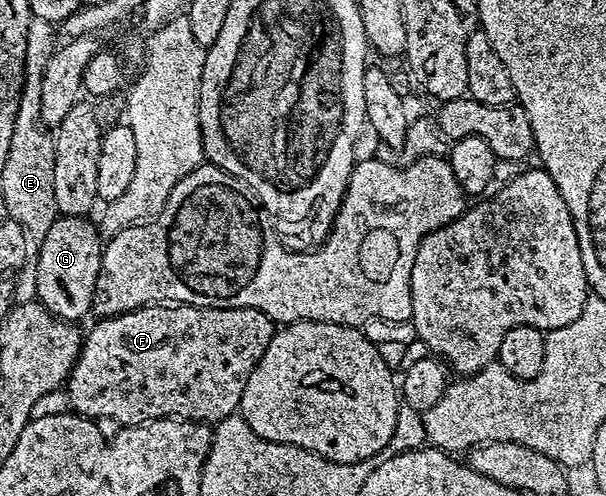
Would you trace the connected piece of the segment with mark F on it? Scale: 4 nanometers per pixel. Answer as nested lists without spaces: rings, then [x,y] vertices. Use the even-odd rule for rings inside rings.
[[[161,302],[144,308],[136,308],[133,312],[121,312],[118,316],[106,316],[96,322],[98,324],[89,333],[87,331],[84,333],[81,341],[81,353],[78,354],[77,361],[74,362],[73,369],[68,374],[63,392],[69,395],[70,405],[68,404],[68,407],[76,415],[86,418],[102,416],[105,420],[114,420],[117,426],[146,424],[149,420],[168,420],[170,418],[194,422],[216,422],[234,415],[241,407],[247,378],[251,378],[251,370],[255,370],[259,358],[263,358],[263,350],[267,350],[275,331],[274,321],[257,308],[197,308],[194,304],[166,306]]]

